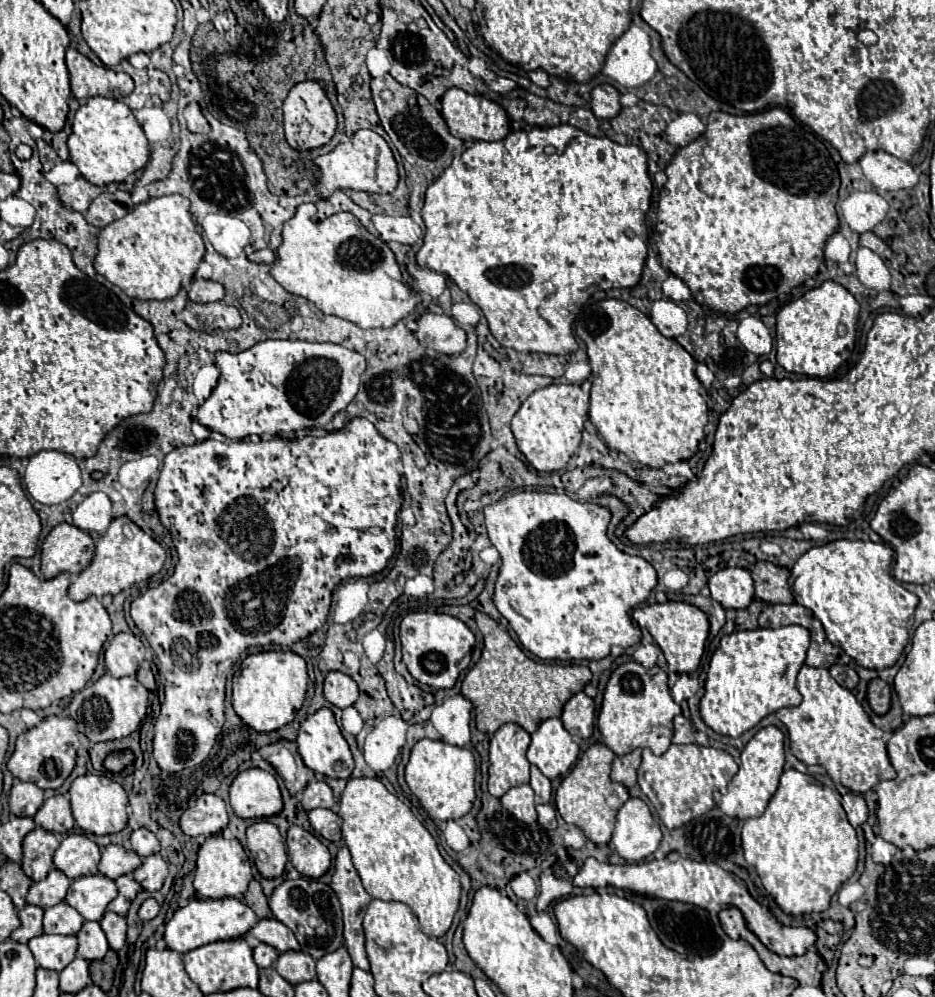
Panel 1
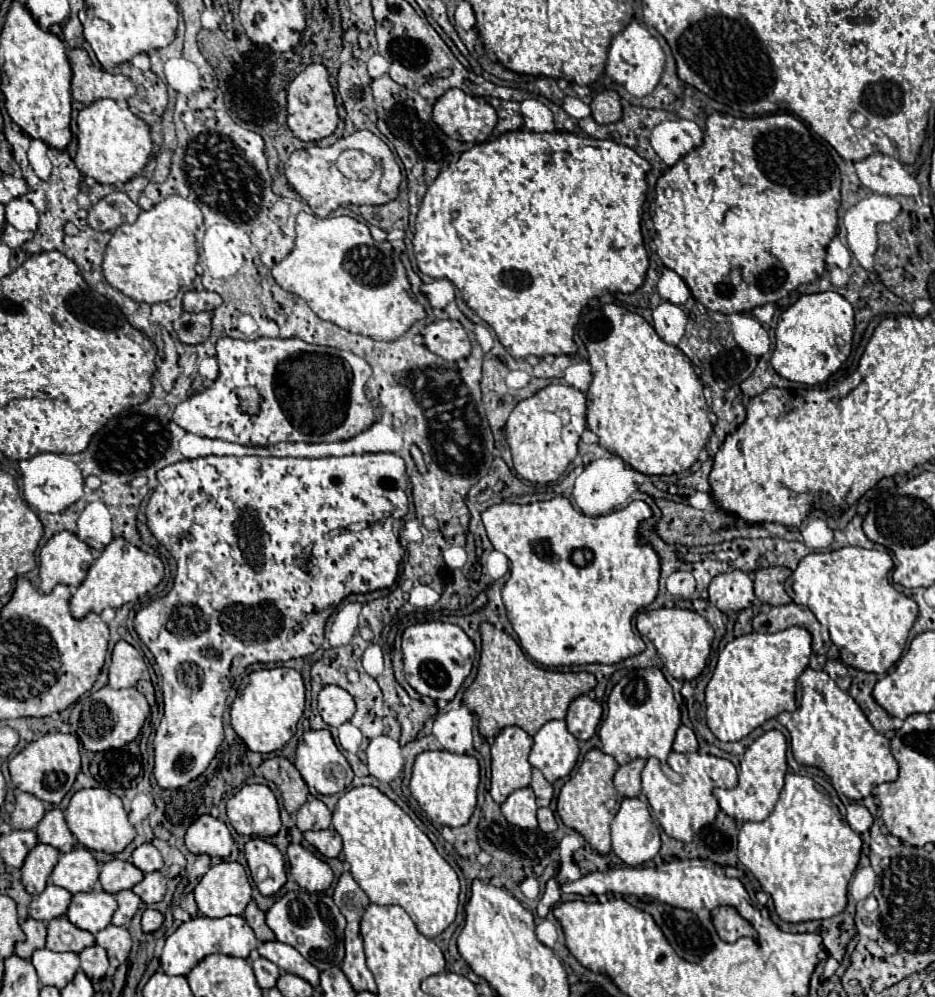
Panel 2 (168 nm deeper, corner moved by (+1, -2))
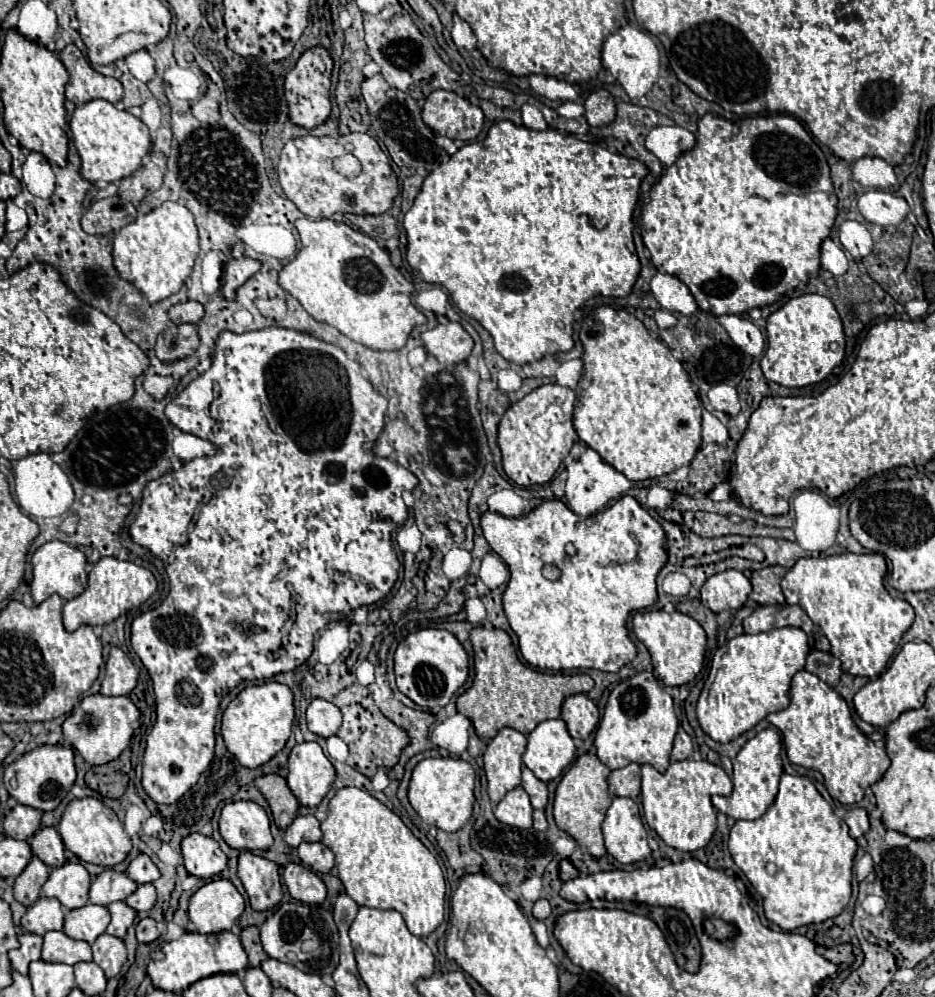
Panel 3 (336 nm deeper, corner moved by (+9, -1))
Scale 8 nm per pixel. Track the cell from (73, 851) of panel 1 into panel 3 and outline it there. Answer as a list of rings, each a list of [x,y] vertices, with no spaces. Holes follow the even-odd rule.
[[[67,860],[63,866],[57,866],[51,870],[47,882],[41,888],[41,894],[45,896],[53,896],[57,898],[65,908],[73,910],[73,908],[81,908],[89,902],[89,872],[85,870],[85,866],[81,862],[71,862]]]

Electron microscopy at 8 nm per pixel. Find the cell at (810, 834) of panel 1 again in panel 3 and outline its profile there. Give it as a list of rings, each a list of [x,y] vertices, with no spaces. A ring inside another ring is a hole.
[[[783,774],[769,810],[757,820],[735,822],[729,834],[729,852],[761,894],[765,918],[783,930],[839,916],[851,898],[851,866],[857,842],[805,776]],[[769,862],[777,866],[775,874],[765,870]]]

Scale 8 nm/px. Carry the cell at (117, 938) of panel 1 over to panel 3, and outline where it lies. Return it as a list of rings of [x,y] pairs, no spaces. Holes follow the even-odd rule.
[[[105,932],[91,944],[91,948],[93,948],[93,962],[97,962],[103,968],[105,976],[107,978],[117,976],[127,960],[127,950],[123,940]]]

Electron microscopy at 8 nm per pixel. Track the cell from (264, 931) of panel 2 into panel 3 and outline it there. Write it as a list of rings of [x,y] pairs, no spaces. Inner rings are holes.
[[[247,926],[241,930],[241,942],[243,942],[243,948],[249,956],[249,966],[259,966],[261,960],[265,960],[265,950],[261,946],[261,940],[259,940],[259,928],[257,926]]]

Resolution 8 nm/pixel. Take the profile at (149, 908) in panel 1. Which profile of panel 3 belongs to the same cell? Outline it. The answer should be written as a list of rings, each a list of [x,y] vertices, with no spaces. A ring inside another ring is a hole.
[[[141,918],[137,924],[137,940],[147,944],[147,942],[157,940],[157,936],[159,936],[159,930],[155,926],[155,920],[153,918]]]

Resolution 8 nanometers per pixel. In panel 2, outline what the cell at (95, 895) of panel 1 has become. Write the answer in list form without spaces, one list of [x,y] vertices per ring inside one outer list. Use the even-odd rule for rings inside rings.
[[[91,891],[91,893],[77,893],[71,899],[67,909],[67,919],[89,933],[99,933],[111,923],[111,917],[117,909],[117,901],[111,893],[105,891]]]

